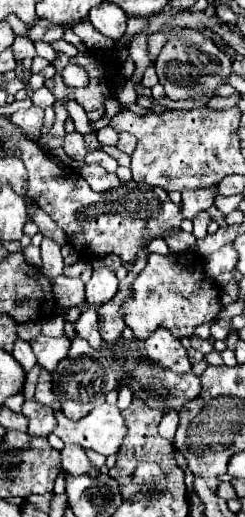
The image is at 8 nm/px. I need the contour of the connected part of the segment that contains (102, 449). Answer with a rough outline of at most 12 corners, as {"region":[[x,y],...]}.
{"region":[[116,405],[80,421],[56,413],[52,431],[102,455],[120,449],[126,423]]}

